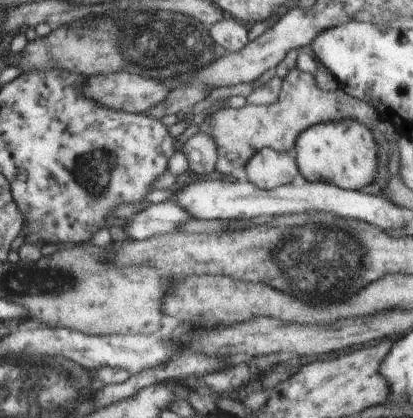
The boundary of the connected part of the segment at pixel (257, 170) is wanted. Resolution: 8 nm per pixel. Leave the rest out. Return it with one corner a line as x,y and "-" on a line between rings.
270,147
256,154
246,170
250,181
268,190
292,184
301,176
297,158

